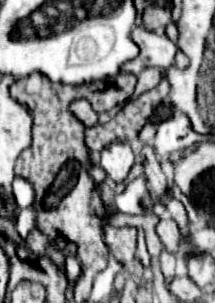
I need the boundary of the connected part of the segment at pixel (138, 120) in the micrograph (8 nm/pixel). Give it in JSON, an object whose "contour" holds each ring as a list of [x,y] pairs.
{"contour":[[[162,78],[162,82],[156,88],[144,92],[138,100],[124,104],[124,108],[122,108],[122,140],[132,140],[134,136],[138,136],[140,128],[148,122],[154,106],[168,96],[168,90],[170,90],[170,84],[166,78]]]}

